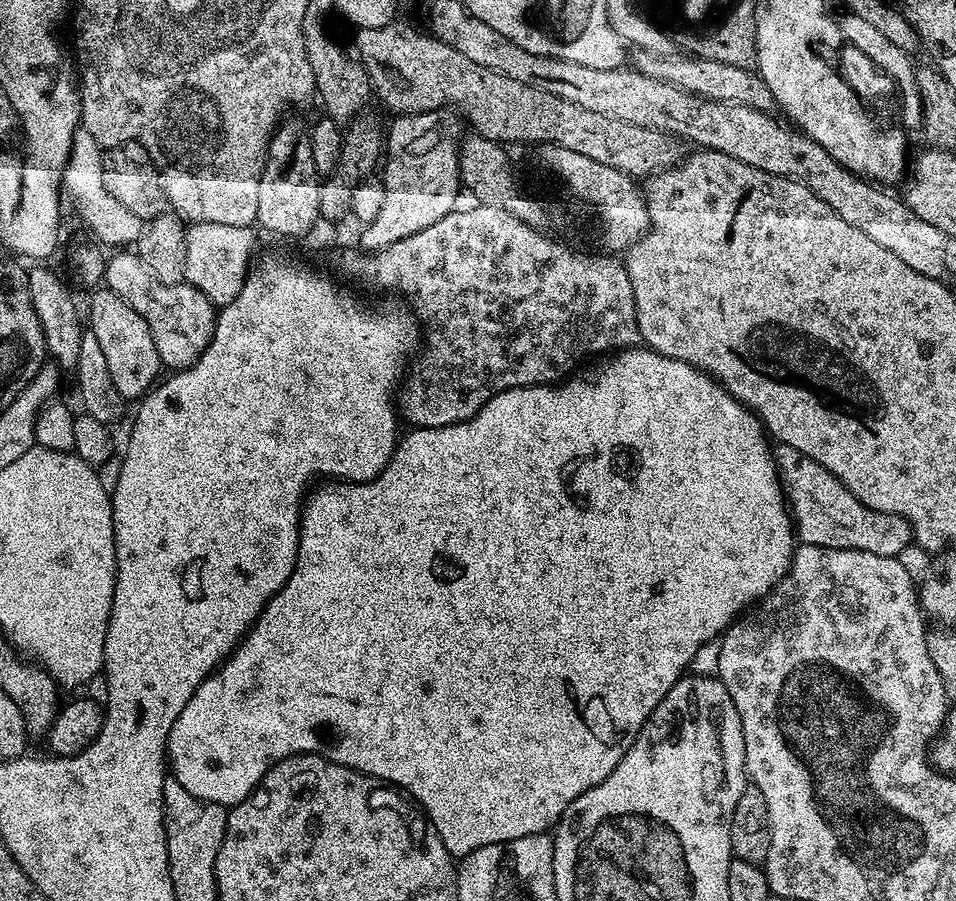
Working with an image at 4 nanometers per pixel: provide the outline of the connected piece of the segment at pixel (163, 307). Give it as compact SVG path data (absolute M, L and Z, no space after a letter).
M120 250L115 254L116 257L107 261L103 283L118 298L134 306L138 314L142 314L146 326L150 326L154 346L158 346L158 358L165 369L189 368L212 340L216 329L217 305L187 282L163 284L152 275L135 251Z

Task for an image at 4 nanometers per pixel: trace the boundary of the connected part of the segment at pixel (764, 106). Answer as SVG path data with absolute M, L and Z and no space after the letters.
M643 51L638 56L635 67L639 71L678 86L684 92L702 96L706 100L721 100L727 104L745 104L751 108L757 108L759 112L771 113L773 111L774 101L770 90L764 79L755 71L738 66L726 66L717 60L699 58L676 60L677 58L652 56L651 53Z

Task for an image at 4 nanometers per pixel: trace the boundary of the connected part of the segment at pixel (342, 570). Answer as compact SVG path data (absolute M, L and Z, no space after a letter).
M647 346L625 348L596 363L600 362L601 364L596 364L593 368L585 367L579 374L555 386L506 390L490 398L490 402L486 402L486 406L482 406L482 410L478 410L474 418L461 424L441 428L412 428L405 436L403 433L399 437L396 452L374 479L367 482L351 482L352 484L324 484L313 496L311 493L302 508L298 558L286 586L282 586L282 590L278 590L278 594L272 596L271 602L260 612L259 619L248 629L247 636L236 645L231 656L206 677L202 686L198 686L198 690L194 690L190 702L182 706L182 714L178 714L178 722L174 722L170 730L166 760L175 780L182 782L182 786L186 786L186 790L190 790L194 798L211 804L231 806L243 802L252 793L253 788L259 788L273 764L288 756L311 754L326 756L335 764L354 768L357 772L365 772L368 776L374 776L407 792L420 805L428 821L438 830L446 850L454 858L468 856L482 846L505 844L514 838L526 838L530 834L555 829L570 802L574 802L574 798L578 798L586 790L598 786L598 782L602 782L614 770L614 766L622 762L626 750L630 750L642 726L650 718L650 714L654 714L658 702L662 702L666 694L670 694L672 687L691 669L694 654L698 654L698 650L702 650L706 642L723 636L724 631L741 613L751 609L772 591L773 586L788 572L792 565L792 553L798 547L792 513L787 500L784 499L784 489L780 487L780 475L776 473L770 440L759 416L752 409L735 400L708 373L701 372L693 364L666 358Z

